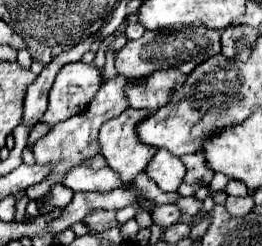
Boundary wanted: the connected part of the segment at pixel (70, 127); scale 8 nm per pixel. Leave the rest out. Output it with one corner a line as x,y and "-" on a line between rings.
115,76
115,78
107,80
83,114
73,116
73,118
69,118
65,122
59,122
57,126
53,126
51,132
47,136
43,136
33,148
37,164
51,164
51,172
59,174
59,172
65,172
65,170
69,170
73,166
79,166
87,158
95,156
99,152
97,134
99,134
101,124
127,110
127,98
123,94
123,86
127,86
127,82
129,80
123,78
123,76

